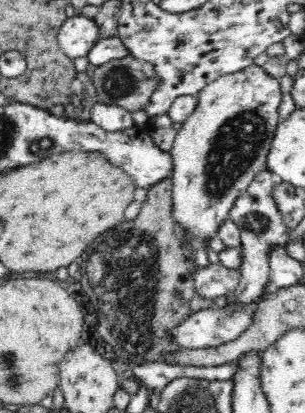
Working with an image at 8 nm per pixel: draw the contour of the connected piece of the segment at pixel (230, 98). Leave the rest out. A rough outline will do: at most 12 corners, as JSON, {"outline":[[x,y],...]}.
{"outline":[[254,63],[197,93],[174,218],[208,243],[267,169],[282,101]]}

